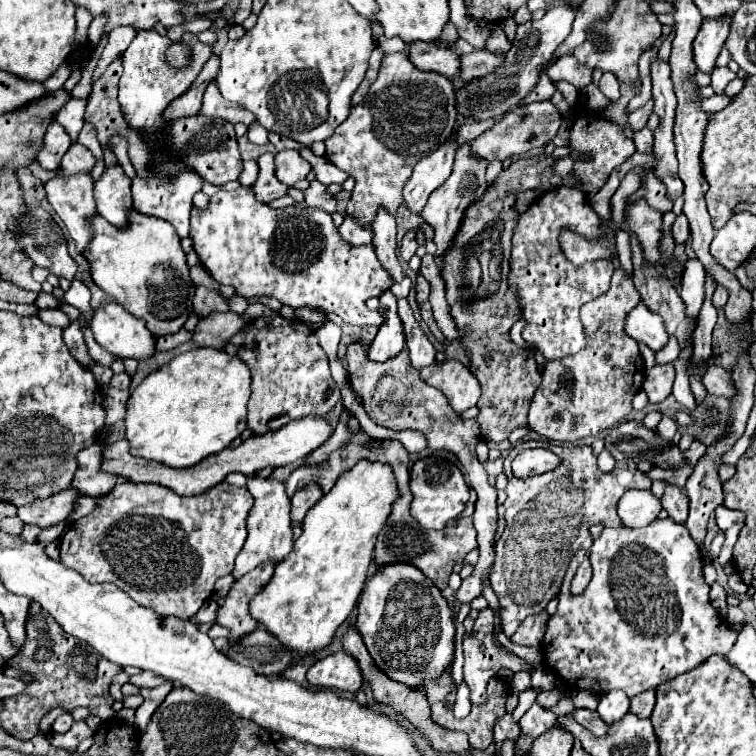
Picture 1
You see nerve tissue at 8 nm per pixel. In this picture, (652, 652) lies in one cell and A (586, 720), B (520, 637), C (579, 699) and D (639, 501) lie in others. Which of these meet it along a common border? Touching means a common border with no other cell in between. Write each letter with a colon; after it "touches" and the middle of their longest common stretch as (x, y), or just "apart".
A: apart
B: touches (544, 632)
C: touches (586, 690)
D: touches (640, 526)

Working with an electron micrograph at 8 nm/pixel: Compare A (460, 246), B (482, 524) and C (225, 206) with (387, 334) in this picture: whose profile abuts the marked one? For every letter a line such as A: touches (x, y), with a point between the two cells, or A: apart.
A: apart
B: touches (385, 359)
C: touches (382, 318)

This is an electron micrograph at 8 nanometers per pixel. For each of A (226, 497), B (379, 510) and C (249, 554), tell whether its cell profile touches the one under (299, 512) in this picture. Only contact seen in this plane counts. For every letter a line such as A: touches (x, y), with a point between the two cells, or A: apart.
A: apart
B: touches (310, 508)
C: touches (290, 512)

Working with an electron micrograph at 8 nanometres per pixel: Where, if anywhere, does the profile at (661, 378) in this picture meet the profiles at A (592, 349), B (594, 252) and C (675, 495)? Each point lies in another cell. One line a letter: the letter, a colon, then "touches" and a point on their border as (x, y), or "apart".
A: touches (643, 379)
B: apart
C: apart

